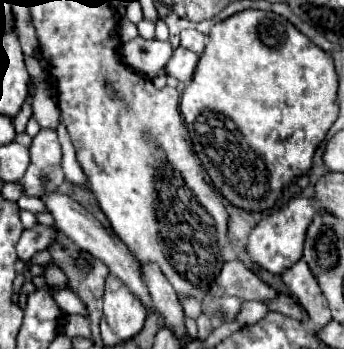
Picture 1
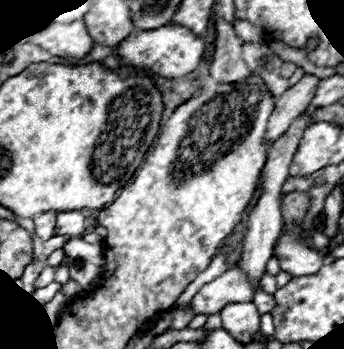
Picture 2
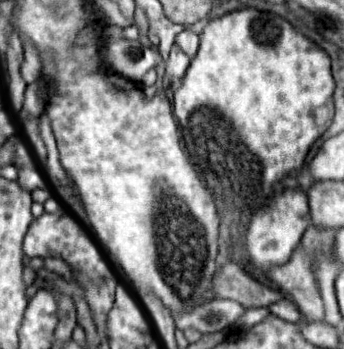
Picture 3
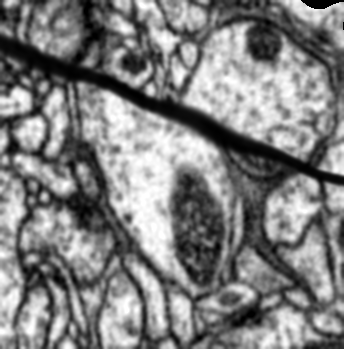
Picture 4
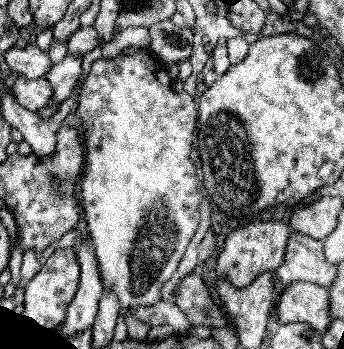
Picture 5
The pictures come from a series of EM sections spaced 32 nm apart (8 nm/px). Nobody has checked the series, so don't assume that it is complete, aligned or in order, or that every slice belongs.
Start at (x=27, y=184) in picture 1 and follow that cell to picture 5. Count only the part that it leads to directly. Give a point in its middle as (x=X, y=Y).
(x=63, y=77)

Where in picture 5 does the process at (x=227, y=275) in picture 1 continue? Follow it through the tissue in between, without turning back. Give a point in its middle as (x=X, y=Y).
(x=194, y=300)

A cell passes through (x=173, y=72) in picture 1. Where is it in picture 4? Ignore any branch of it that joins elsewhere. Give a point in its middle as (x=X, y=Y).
(x=178, y=75)

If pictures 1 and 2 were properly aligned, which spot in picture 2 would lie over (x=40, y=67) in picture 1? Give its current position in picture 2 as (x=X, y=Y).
(x=147, y=343)

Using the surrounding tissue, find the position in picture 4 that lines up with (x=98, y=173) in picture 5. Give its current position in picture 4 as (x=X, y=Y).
(x=121, y=188)

